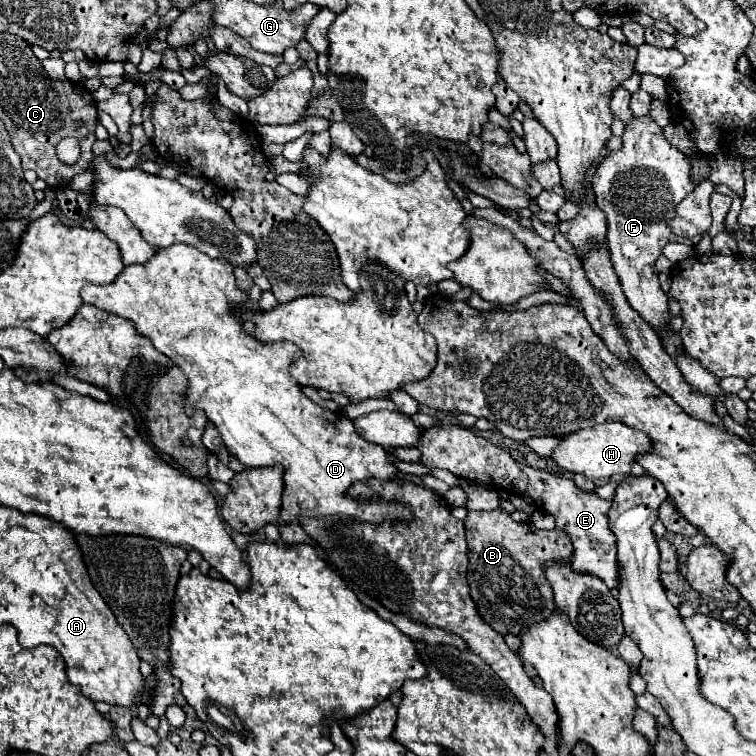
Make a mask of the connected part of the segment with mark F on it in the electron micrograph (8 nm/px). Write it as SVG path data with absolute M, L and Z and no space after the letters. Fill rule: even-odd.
M632 116L622 134L622 148L604 158L592 180L596 204L608 214L606 238L624 296L658 336L666 334L666 330L674 330L668 296L658 284L654 262L668 242L696 246L702 238L682 238L674 236L670 230L670 220L674 218L676 206L694 190L694 184L688 178L688 168L688 158L664 140L662 128L656 122L652 122L648 116Z

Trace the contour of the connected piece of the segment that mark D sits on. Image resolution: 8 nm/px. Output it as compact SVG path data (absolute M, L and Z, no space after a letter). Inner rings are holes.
M172 244L170 248L160 248L154 252L154 256L146 262L146 264L128 264L118 276L114 282L110 284L84 284L86 288L82 288L80 296L86 304L92 304L92 306L98 306L106 312L112 312L112 314L118 314L118 316L124 316L128 320L134 322L136 326L136 332L144 338L148 338L154 348L158 352L162 352L166 358L170 358L184 374L186 374L186 380L188 380L188 388L186 388L186 394L184 394L184 404L186 404L186 414L194 414L196 410L204 410L208 420L212 420L228 448L228 452L236 454L236 458L246 466L246 468L252 468L252 466L270 466L270 464L282 464L284 466L284 498L282 498L282 512L280 512L280 520L284 522L290 522L290 520L300 520L302 516L338 516L338 518L354 518L354 520L362 520L362 522L380 522L382 518L384 520L402 520L402 518L412 518L410 516L410 510L400 506L400 504L384 504L382 502L356 502L348 496L344 496L344 492L358 480L364 480L364 478L396 478L396 468L394 464L388 460L386 456L386 450L378 444L372 444L372 442L366 442L364 438L360 438L356 432L354 432L354 426L352 426L352 420L346 418L344 414L336 414L336 412L330 412L326 408L320 408L318 404L314 404L312 400L308 400L302 392L300 392L300 386L298 382L288 374L288 366L294 358L298 358L298 346L290 344L290 342L276 342L276 344L260 344L254 336L246 334L244 328L240 326L240 322L236 320L234 312L232 312L232 306L238 306L240 302L248 300L246 294L242 290L236 288L236 280L234 280L234 272L232 272L232 264L226 262L224 258L210 258L206 254L202 254L200 250L196 250L194 246L190 244Z

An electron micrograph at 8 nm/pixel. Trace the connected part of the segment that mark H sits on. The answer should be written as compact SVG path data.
M604 422L592 428L584 428L560 438L560 444L550 454L550 458L564 470L574 474L584 474L590 480L614 478L630 474L630 466L636 454L650 450L650 438L622 422Z

